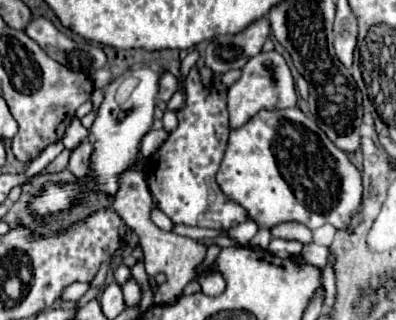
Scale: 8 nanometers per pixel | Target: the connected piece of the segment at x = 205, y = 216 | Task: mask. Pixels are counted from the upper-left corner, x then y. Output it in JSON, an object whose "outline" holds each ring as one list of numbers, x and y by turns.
{"outline":[[192,68,186,78,186,104,176,112,178,128,168,134,166,142,148,158,144,174,158,210,162,210,174,224,226,230,248,220,236,202,228,202,218,188,214,176,220,168,222,154,228,144,228,88,218,76,210,86,202,82,200,70]]}

